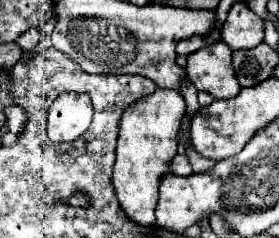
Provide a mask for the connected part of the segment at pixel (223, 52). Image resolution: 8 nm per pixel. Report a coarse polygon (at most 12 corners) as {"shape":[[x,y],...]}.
{"shape":[[224,41],[190,53],[186,73],[216,99],[240,91]]}

